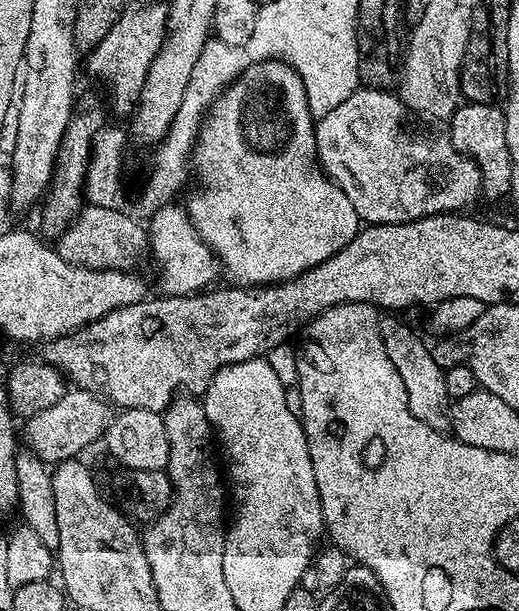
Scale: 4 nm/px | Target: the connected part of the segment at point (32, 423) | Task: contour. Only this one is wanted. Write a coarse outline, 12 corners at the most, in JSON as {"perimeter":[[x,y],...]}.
{"perimeter":[[65,390],[26,420],[30,451],[48,465],[77,458],[107,431],[99,395]]}

